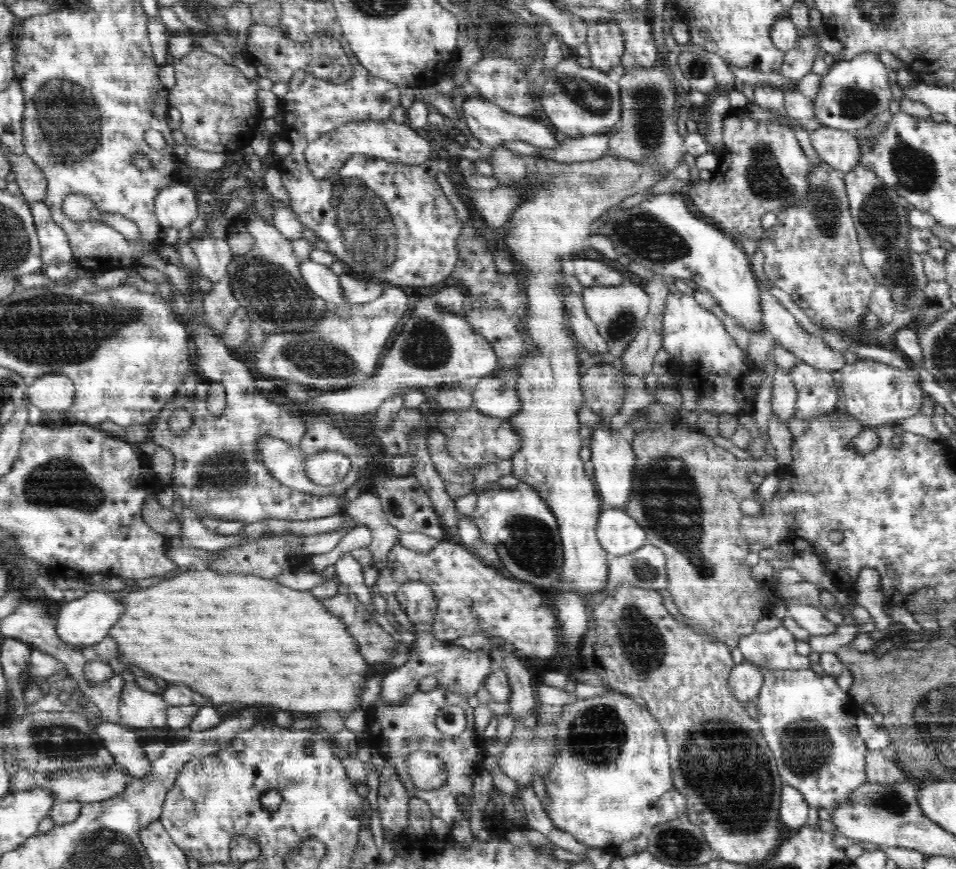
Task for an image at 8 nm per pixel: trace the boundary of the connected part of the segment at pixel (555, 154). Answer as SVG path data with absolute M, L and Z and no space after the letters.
M618 128L610 134L570 138L561 142L559 148L540 149L538 158L568 164L596 161L609 154L610 142L616 132Z

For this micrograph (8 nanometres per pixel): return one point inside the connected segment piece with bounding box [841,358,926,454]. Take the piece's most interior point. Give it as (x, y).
(877, 394)

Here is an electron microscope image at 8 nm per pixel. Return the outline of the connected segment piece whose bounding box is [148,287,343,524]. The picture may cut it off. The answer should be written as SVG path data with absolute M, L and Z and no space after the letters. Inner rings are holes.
M193 287L188 297L191 304L191 308L188 308L187 313L189 316L188 322L193 324L189 332L191 332L190 335L193 335L193 340L191 341L195 344L195 353L192 355L194 365L205 380L223 384L226 408L224 408L224 412L220 416L214 416L208 410L208 402L206 400L199 400L196 396L185 398L181 394L164 404L160 409L159 415L150 424L149 440L160 448L169 450L174 455L174 470L171 474L171 482L168 485L178 494L183 508L195 510L200 519L202 516L211 516L220 520L239 520L245 524L268 520L268 518L312 520L312 518L338 515L340 508L342 508L342 497L336 495L314 496L296 491L294 488L285 487L276 477L272 476L272 473L268 472L268 468L264 466L264 461L260 459L258 440L262 436L273 436L288 442L292 446L298 446L302 442L304 434L306 434L302 416L288 412L286 407L270 401L266 393L262 393L256 388L256 382L254 382L252 374L248 372L244 361L233 358L222 339L209 326L203 324L203 293L197 287ZM176 409L190 411L192 419L194 419L192 428L188 432L182 432L180 436L172 434L168 430L168 419L173 416Z

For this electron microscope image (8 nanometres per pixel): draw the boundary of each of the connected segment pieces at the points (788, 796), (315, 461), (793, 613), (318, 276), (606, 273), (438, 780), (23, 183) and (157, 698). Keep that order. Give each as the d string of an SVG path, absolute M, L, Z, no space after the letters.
M783 784L779 800L779 819L788 828L799 829L807 824L809 804L796 788Z
M328 450L310 454L306 458L306 475L316 485L328 486L342 482L351 469L351 460L346 454Z
M796 599L785 601L787 602L787 617L806 629L810 636L828 636L836 632L837 626L825 618L822 607L804 606Z
M308 259L299 264L299 271L308 288L316 296L332 303L333 306L342 303L349 304L345 302L338 275L330 267Z
M582 256L573 258L573 275L582 286L620 286L624 282L622 273L616 272L614 267L606 265L604 260L589 260Z
M414 751L407 756L405 764L408 776L418 788L432 792L444 786L448 771L437 754Z
M6 150L6 157L12 167L11 172L14 173L16 185L20 188L21 194L25 196L27 202L43 202L46 190L48 190L48 183L46 183L46 177L44 177L42 170L24 154L13 154Z
M134 681L123 684L119 704L121 725L132 729L166 727L166 708L159 693L142 690Z

